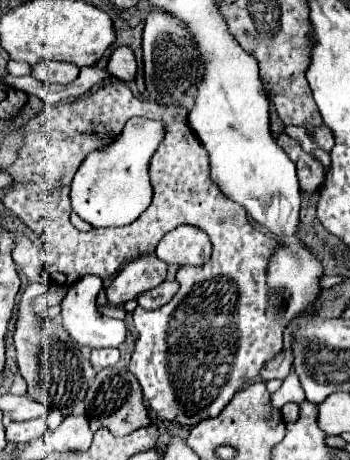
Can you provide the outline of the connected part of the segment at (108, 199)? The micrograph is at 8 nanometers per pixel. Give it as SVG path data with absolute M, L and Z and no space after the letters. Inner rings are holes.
M127 121L120 135L104 149L92 151L72 181L72 209L80 217L90 217L92 227L120 227L136 221L152 201L148 163L164 137L160 121Z

